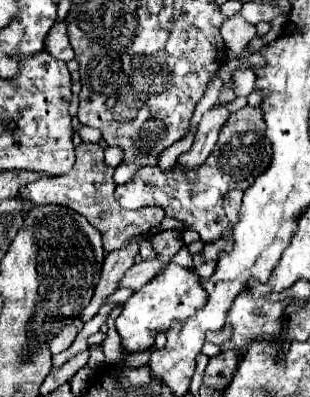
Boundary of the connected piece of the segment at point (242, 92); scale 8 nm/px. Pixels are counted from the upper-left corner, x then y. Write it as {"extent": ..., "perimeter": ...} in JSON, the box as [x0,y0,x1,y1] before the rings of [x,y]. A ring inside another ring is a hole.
{"extent":[233,69,256,97],"perimeter":[[[251,69],[235,72],[233,74],[236,88],[236,97],[248,96],[255,88],[256,76]]]}

